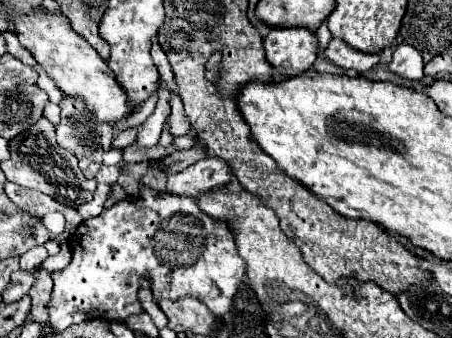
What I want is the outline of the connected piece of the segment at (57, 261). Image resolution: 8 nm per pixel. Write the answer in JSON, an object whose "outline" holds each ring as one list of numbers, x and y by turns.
{"outline":[[64,243,60,246,60,249,62,250,60,253,48,256,41,265,50,273,63,269,71,260,72,254,70,246]]}

